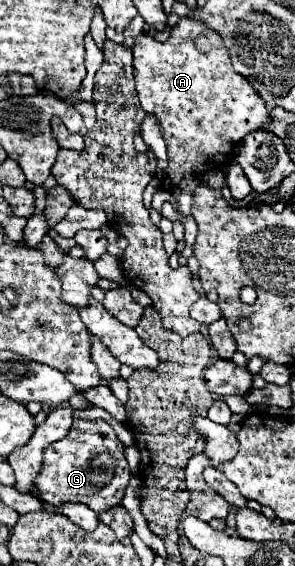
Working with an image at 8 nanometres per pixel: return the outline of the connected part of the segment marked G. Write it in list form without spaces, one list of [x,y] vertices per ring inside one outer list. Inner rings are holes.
[[[73,420],[67,436],[45,448],[43,466],[37,474],[35,486],[41,492],[41,500],[53,506],[81,502],[101,514],[121,502],[129,478],[123,444],[115,436],[113,428],[105,420]]]

